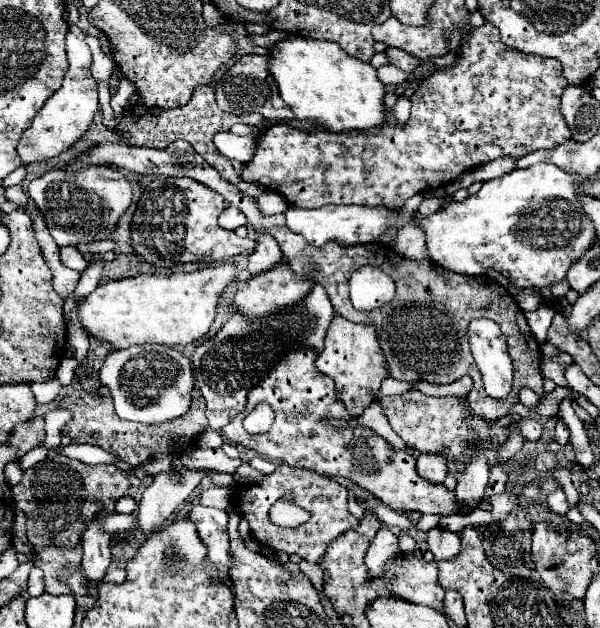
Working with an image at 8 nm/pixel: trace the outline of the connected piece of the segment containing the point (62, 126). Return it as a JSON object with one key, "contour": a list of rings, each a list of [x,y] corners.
{"contour":[[[79,35],[67,39],[67,59],[69,59],[69,69],[63,77],[61,89],[47,99],[43,109],[33,119],[33,125],[23,133],[19,141],[17,151],[23,165],[41,163],[65,153],[87,131],[99,109],[99,89],[89,89],[87,67],[83,73],[83,65],[79,65]]]}

